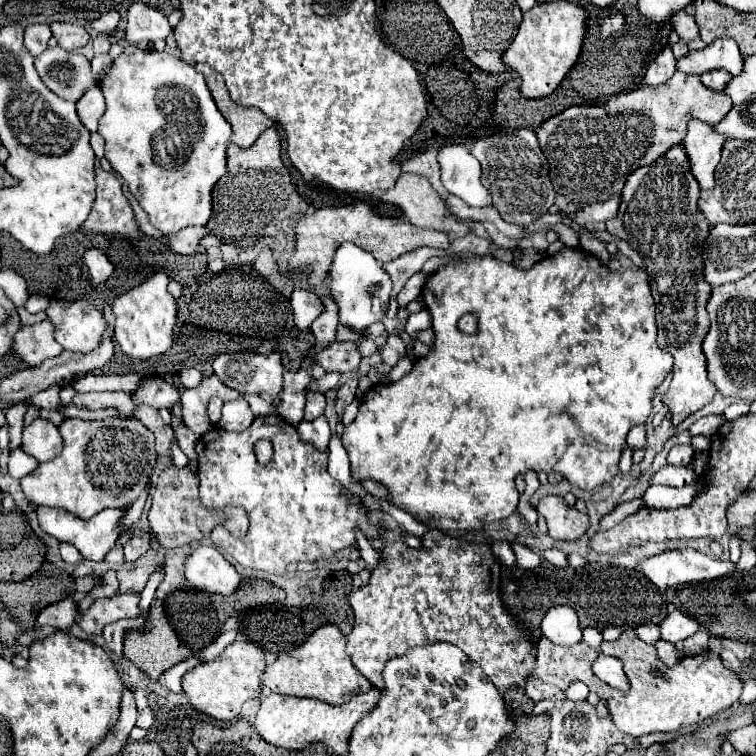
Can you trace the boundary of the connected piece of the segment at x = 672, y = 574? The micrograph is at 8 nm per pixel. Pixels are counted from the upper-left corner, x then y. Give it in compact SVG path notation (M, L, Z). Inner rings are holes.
M692 548L672 550L654 558L640 562L644 576L658 588L670 588L688 582L704 582L730 576L736 570L736 564L730 560L708 558Z

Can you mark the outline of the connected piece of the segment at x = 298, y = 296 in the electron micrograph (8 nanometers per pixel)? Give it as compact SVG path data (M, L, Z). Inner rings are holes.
M294 288L292 292L292 310L294 310L294 324L300 330L310 328L310 324L322 314L324 304L318 302L318 296L314 292L308 292L304 288Z

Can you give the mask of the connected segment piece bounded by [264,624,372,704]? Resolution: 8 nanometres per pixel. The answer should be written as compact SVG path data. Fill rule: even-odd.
M322 624L306 638L306 642L302 642L294 650L276 654L278 658L274 658L274 662L264 672L264 684L278 694L316 698L328 704L344 704L354 694L364 693L372 688L372 684L354 668L344 644L346 640L334 624Z

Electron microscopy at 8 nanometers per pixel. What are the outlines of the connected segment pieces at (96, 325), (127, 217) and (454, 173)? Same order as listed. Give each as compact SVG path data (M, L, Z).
M52 300L46 308L48 320L54 324L54 338L70 352L90 352L98 346L106 320L88 300Z
M98 170L98 188L94 210L80 226L82 232L94 234L120 234L126 238L142 238L140 226L128 200L122 194L122 182L116 174Z
M450 144L440 148L438 162L442 170L444 188L462 198L468 206L490 206L490 192L480 180L480 162L462 146Z

